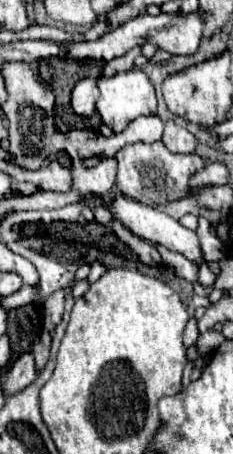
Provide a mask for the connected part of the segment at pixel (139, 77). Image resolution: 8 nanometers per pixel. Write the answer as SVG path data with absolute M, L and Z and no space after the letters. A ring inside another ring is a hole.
M128 70L128 72L116 74L112 78L104 78L102 76L98 80L98 88L100 88L100 98L96 100L96 110L102 116L102 122L114 134L120 134L138 116L156 114L156 94L154 94L154 86L150 84L148 76L142 70Z

